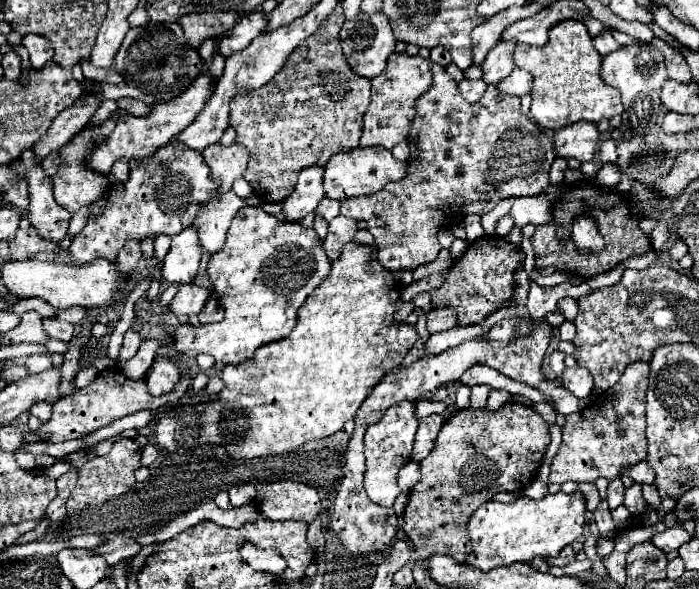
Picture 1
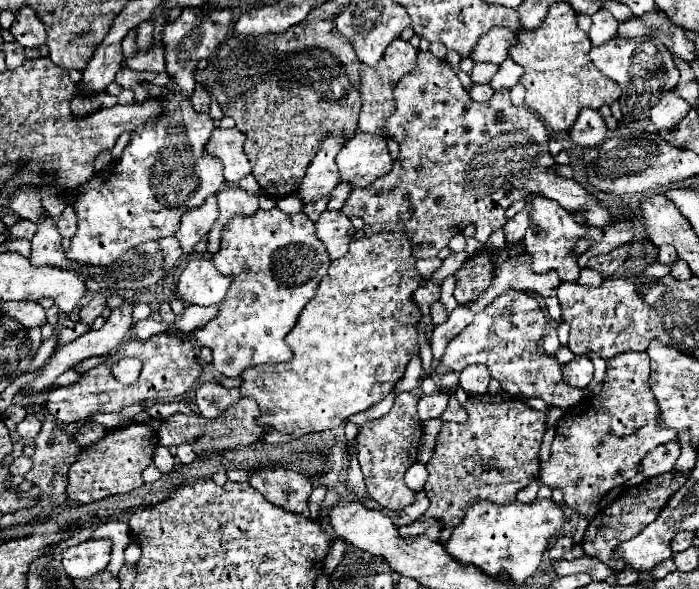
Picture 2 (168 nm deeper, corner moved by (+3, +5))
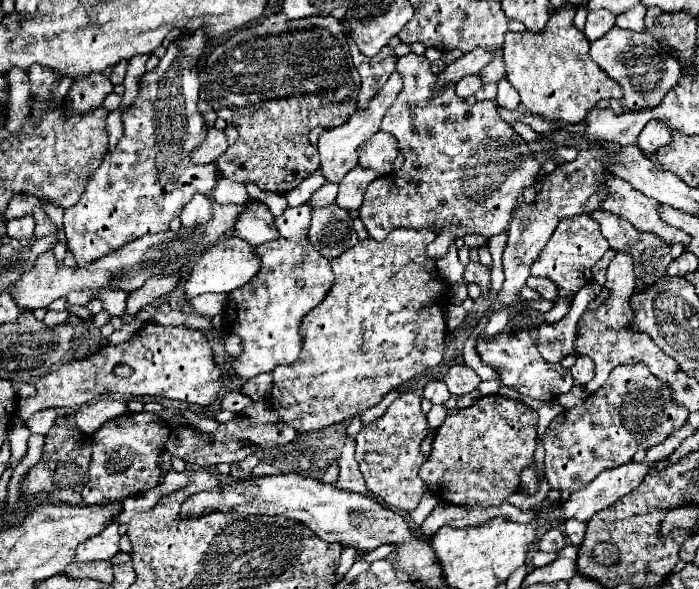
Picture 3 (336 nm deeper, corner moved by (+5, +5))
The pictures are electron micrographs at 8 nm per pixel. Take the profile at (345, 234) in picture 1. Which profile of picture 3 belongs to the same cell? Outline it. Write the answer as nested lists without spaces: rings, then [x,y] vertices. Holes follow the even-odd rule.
[[[332,204],[326,208],[312,208],[312,226],[308,240],[322,256],[332,260],[344,250],[352,248],[358,242],[358,236],[352,228],[348,212]]]

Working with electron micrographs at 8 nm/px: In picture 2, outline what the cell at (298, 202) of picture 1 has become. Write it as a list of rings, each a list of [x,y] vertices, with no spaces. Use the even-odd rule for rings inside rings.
[[[326,136],[322,140],[320,150],[310,162],[306,176],[302,178],[302,184],[298,188],[302,202],[314,202],[322,196],[328,196],[340,184],[336,154],[342,150],[346,140],[346,136]]]

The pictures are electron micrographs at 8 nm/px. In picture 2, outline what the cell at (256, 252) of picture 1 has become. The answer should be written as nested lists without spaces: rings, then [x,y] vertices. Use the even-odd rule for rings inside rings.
[[[280,208],[258,210],[254,216],[234,216],[224,230],[222,248],[212,260],[220,272],[234,276],[234,282],[218,304],[218,314],[204,328],[192,332],[190,338],[200,346],[212,348],[216,370],[228,378],[238,378],[252,366],[292,360],[286,334],[294,328],[302,308],[316,296],[316,288],[330,266],[330,256],[326,256],[326,248],[314,234],[314,222],[304,212],[284,214]]]

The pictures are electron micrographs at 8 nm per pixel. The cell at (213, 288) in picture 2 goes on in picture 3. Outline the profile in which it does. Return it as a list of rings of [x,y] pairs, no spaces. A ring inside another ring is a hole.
[[[228,238],[228,240],[214,244],[210,250],[206,250],[198,258],[198,262],[194,264],[194,268],[190,270],[190,274],[184,280],[184,292],[188,298],[200,296],[204,292],[228,294],[228,292],[244,286],[248,280],[252,280],[252,276],[256,276],[256,272],[258,272],[258,260],[252,254],[252,246],[244,244],[244,240]]]

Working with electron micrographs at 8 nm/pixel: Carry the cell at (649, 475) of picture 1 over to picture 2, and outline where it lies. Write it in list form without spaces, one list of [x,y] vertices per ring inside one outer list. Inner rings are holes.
[[[668,442],[668,444],[662,444],[662,446],[654,448],[642,460],[644,476],[652,478],[652,476],[658,476],[662,472],[672,470],[676,466],[678,456],[680,456],[680,442]]]

